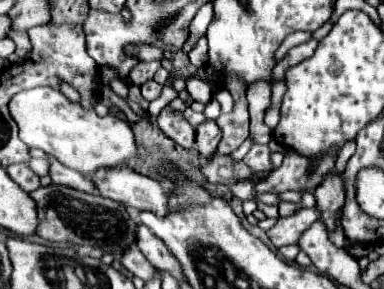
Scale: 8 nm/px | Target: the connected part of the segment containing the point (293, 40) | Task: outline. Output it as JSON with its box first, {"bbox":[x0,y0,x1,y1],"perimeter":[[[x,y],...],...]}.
{"bbox":[276,32,312,60],"perimeter":[[[294,32],[294,34],[290,34],[284,42],[282,42],[282,46],[278,48],[278,52],[276,52],[276,58],[280,60],[290,48],[294,48],[294,46],[298,46],[298,44],[302,44],[302,42],[306,42],[306,40],[310,40],[312,38],[312,32]]]}

